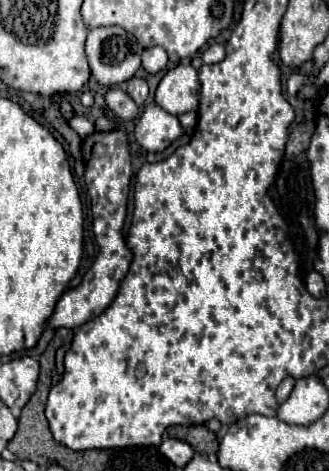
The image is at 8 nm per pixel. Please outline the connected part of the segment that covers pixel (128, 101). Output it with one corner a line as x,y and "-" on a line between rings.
110,88
106,92
106,106
122,120
134,120
138,114
138,106
122,88

